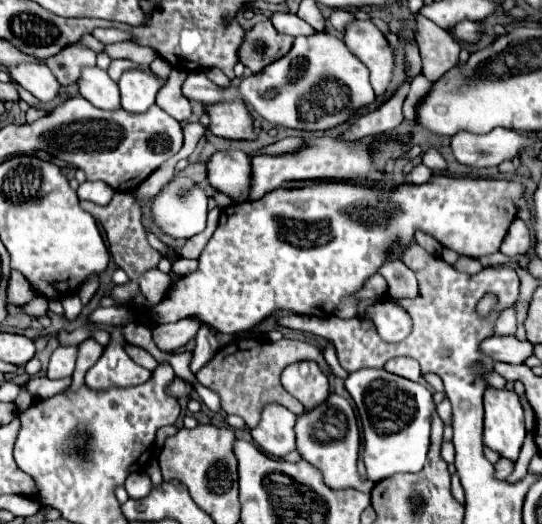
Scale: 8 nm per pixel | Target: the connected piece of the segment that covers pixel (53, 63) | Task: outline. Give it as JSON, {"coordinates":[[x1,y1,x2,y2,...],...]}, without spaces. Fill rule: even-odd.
{"coordinates":[[71,44,69,48,63,48,59,54,51,56,51,60,47,60,47,66,61,86,69,86,81,78,81,68,95,66,95,52]]}

